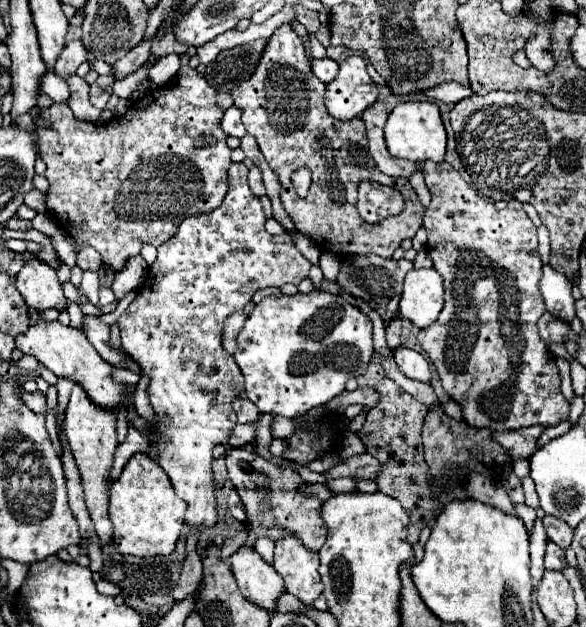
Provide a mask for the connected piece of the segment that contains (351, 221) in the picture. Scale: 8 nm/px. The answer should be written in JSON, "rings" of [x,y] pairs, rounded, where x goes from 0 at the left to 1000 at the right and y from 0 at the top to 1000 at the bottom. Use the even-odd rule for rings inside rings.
{"rings":[[[495,32],[474,41],[457,61],[427,128],[406,134],[392,147],[399,169],[413,175],[413,198],[423,214],[437,220],[454,258],[474,278],[481,293],[481,329],[512,370],[526,373],[546,399],[577,408],[645,405],[662,411],[686,383],[706,380],[710,367],[720,360],[724,329],[696,284],[666,284],[645,274],[638,255],[631,255],[625,204],[614,188],[577,191],[563,185],[553,166],[556,134],[536,121],[519,70],[502,48],[502,35],[505,32]],[[509,268],[526,268],[532,274],[526,316],[512,316],[502,303],[495,281]],[[614,287],[638,287],[676,300],[689,309],[693,332],[683,344],[666,344],[645,357],[621,354],[608,335],[608,300]]]}

